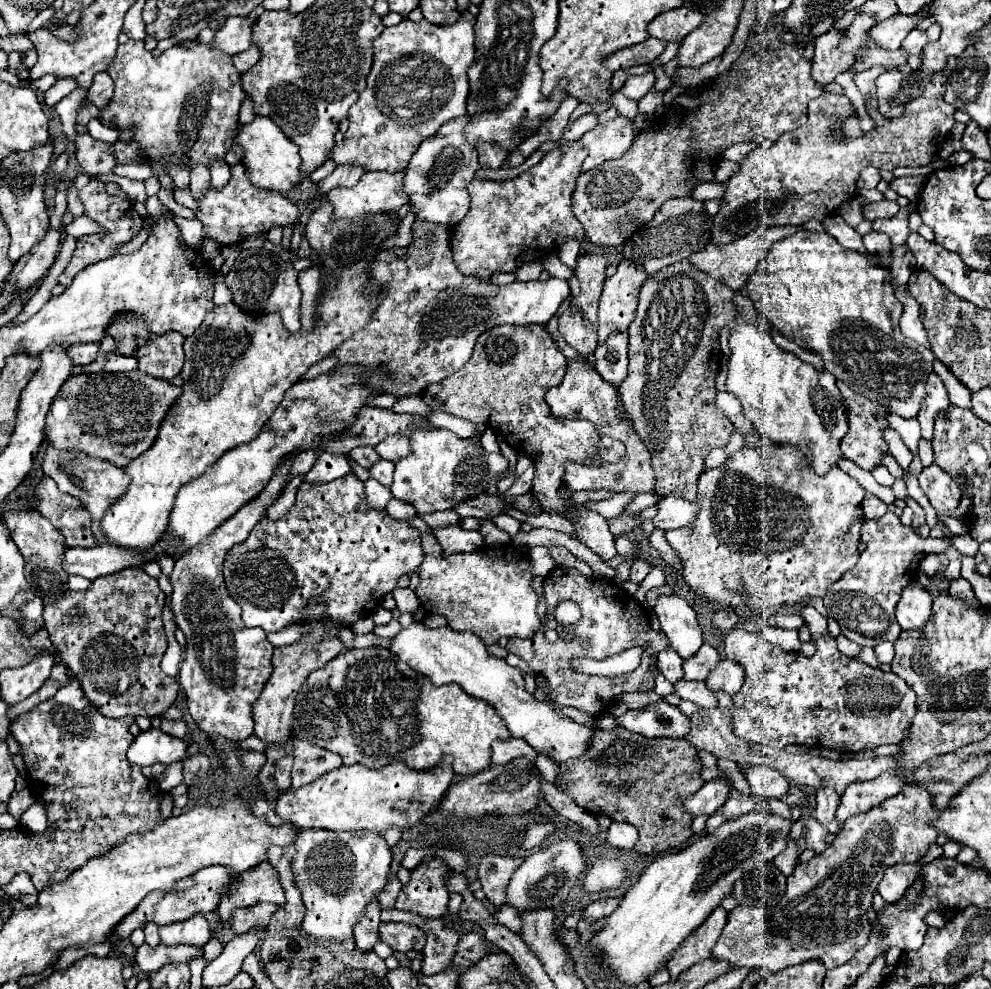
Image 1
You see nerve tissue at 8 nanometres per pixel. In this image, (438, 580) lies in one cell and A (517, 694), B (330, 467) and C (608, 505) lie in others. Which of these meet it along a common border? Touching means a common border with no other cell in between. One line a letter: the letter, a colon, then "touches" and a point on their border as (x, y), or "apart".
A: touches (469, 632)
B: apart
C: apart

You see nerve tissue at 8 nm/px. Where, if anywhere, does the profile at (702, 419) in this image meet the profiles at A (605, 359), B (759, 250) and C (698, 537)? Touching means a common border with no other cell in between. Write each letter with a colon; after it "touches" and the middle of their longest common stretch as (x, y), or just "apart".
A: touches (628, 359)
B: touches (710, 275)
C: touches (697, 485)

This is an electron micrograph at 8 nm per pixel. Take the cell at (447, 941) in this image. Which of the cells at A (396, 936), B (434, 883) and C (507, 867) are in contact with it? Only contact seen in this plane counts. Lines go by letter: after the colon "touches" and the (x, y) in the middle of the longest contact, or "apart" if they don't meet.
A: touches (410, 924)
B: touches (417, 913)
C: apart

